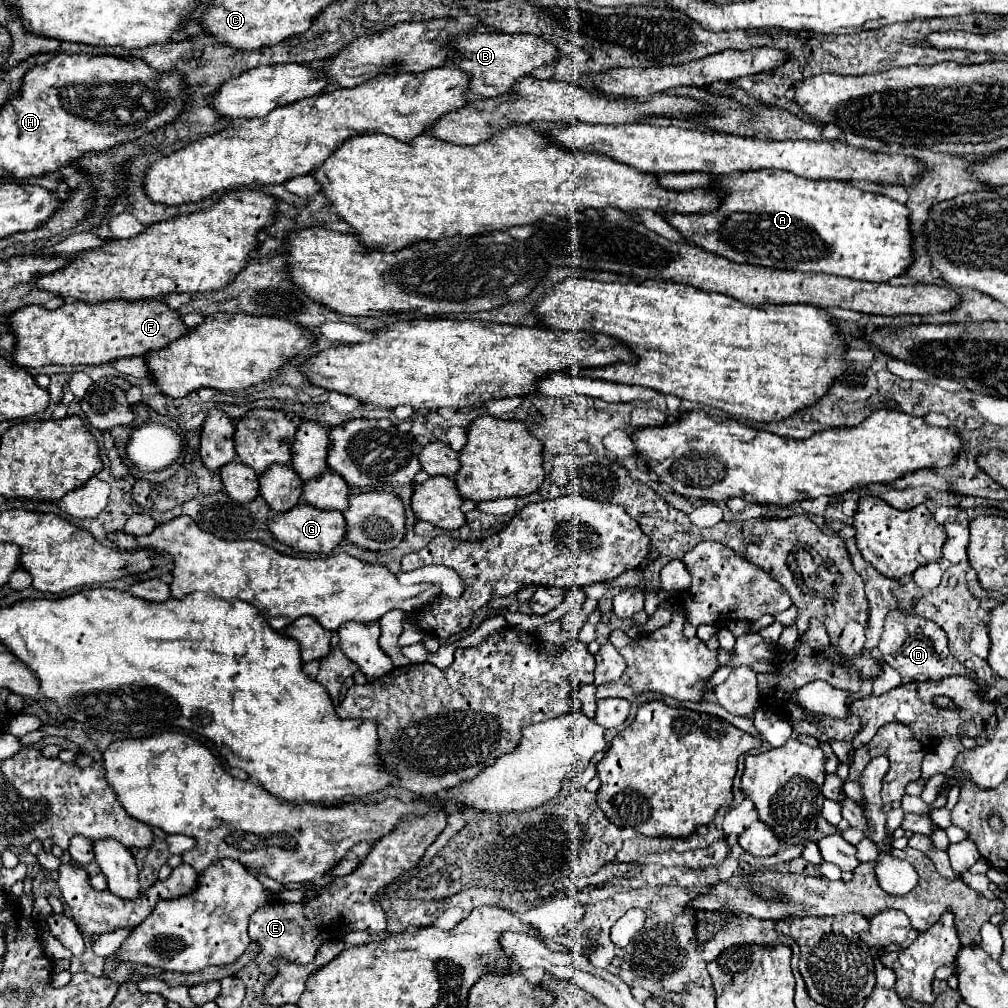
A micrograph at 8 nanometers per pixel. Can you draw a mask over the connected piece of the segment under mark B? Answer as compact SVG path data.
M477 33L477 35L461 35L459 41L459 59L455 59L455 63L459 61L459 69L471 73L471 85L469 91L473 97L497 97L503 93L509 93L513 89L513 85L521 79L531 75L535 69L543 67L543 65L553 65L557 61L557 47L551 45L549 41L537 37L537 35L507 35L507 33Z

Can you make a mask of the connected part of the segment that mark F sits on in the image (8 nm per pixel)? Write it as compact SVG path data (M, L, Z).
M163 299L155 301L105 301L105 303L65 303L63 307L49 311L39 305L23 307L9 315L11 329L17 337L13 357L21 367L43 367L43 365L105 365L123 357L143 357L149 351L165 349L169 343L187 335L191 329L183 323L181 315L171 309Z

